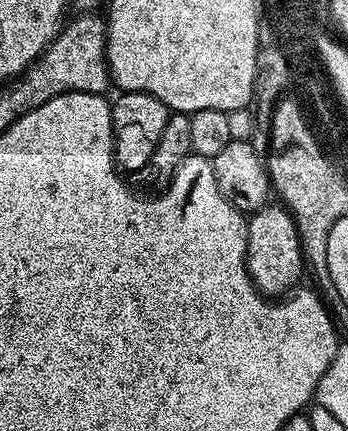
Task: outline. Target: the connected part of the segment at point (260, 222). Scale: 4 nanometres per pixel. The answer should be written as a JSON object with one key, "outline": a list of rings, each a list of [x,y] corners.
{"outline":[[[270,202],[248,217],[245,265],[253,285],[266,298],[284,297],[300,285],[297,283],[301,280],[301,266],[303,270],[301,239],[293,214],[288,208],[280,203]]]}

